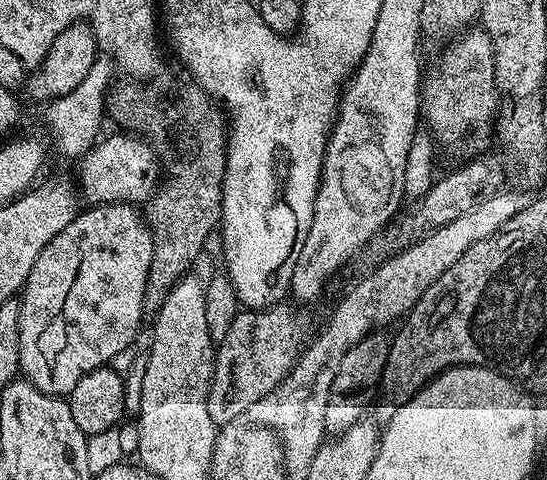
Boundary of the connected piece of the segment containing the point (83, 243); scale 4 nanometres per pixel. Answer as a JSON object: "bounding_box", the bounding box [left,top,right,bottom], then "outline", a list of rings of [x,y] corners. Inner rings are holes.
{"bounding_box":[19,203,153,397],"outline":[[[105,203],[91,205],[80,210],[74,221],[65,225],[45,249],[41,249],[41,257],[33,261],[33,269],[27,278],[27,284],[23,286],[19,308],[21,309],[21,361],[19,369],[22,378],[29,380],[34,387],[41,389],[46,395],[67,397],[74,386],[91,370],[105,367],[117,353],[127,351],[130,343],[139,335],[139,326],[143,323],[143,311],[147,302],[147,282],[149,281],[149,267],[153,261],[153,237],[151,228],[147,226],[144,216],[139,215],[134,206],[129,203]],[[55,275],[71,275],[73,279],[73,309],[79,307],[79,329],[81,335],[85,335],[87,343],[81,343],[81,361],[71,359],[71,375],[61,375],[61,383],[51,383],[51,375],[47,369],[47,361],[41,359],[37,349],[37,339],[33,339],[33,327],[35,327],[35,315],[37,307],[43,295],[43,283],[49,281],[49,277]]]}

